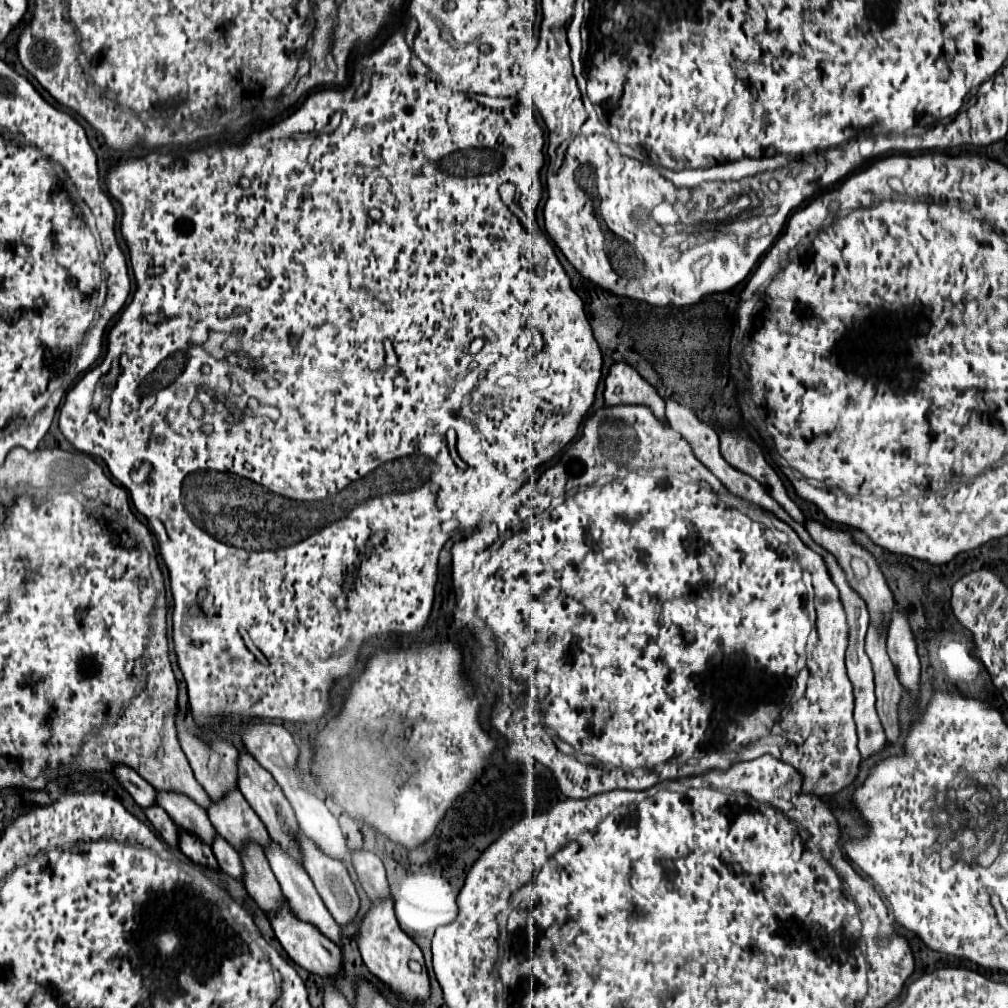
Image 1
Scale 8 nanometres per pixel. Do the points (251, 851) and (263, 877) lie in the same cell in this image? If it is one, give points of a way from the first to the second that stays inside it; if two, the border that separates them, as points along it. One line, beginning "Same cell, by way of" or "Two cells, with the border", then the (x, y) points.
Same cell, by way of (259, 864)

